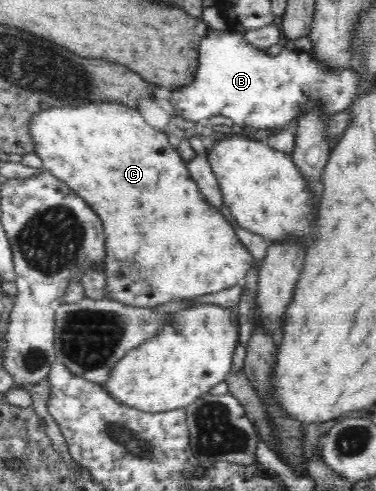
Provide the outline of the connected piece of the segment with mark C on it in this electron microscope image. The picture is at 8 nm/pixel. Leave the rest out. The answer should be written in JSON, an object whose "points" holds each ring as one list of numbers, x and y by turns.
{"points":[[86,104,86,108,58,108,58,112,42,112,38,120,34,120,34,147,35,154,41,158,43,168,49,169,54,176,63,180,69,187,81,196,94,212,101,217,103,228,106,228,105,260,104,274,106,275,106,298,121,302,128,306,138,308,148,308,161,304,164,308,172,306,174,303,187,298,196,298,212,292,226,290,230,286,243,283,246,272,253,267,254,259,250,251,240,242,232,225,220,213,217,208,212,208,208,200,205,199,204,193,197,187,196,181,190,176,188,165,184,164,182,157,178,154,174,146,169,143,169,136,160,129,150,125,145,117,137,111,136,108,127,107,126,105,116,104]]}

